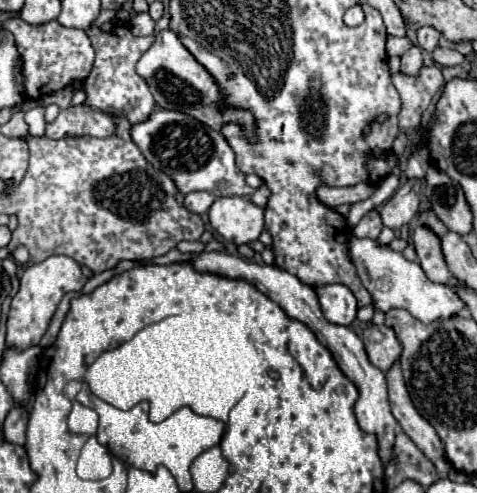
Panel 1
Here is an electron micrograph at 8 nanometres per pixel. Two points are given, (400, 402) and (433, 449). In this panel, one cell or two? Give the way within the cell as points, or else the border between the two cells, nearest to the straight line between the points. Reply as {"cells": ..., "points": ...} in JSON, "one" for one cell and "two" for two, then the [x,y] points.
{"cells":"one","points":[[432,449]]}

